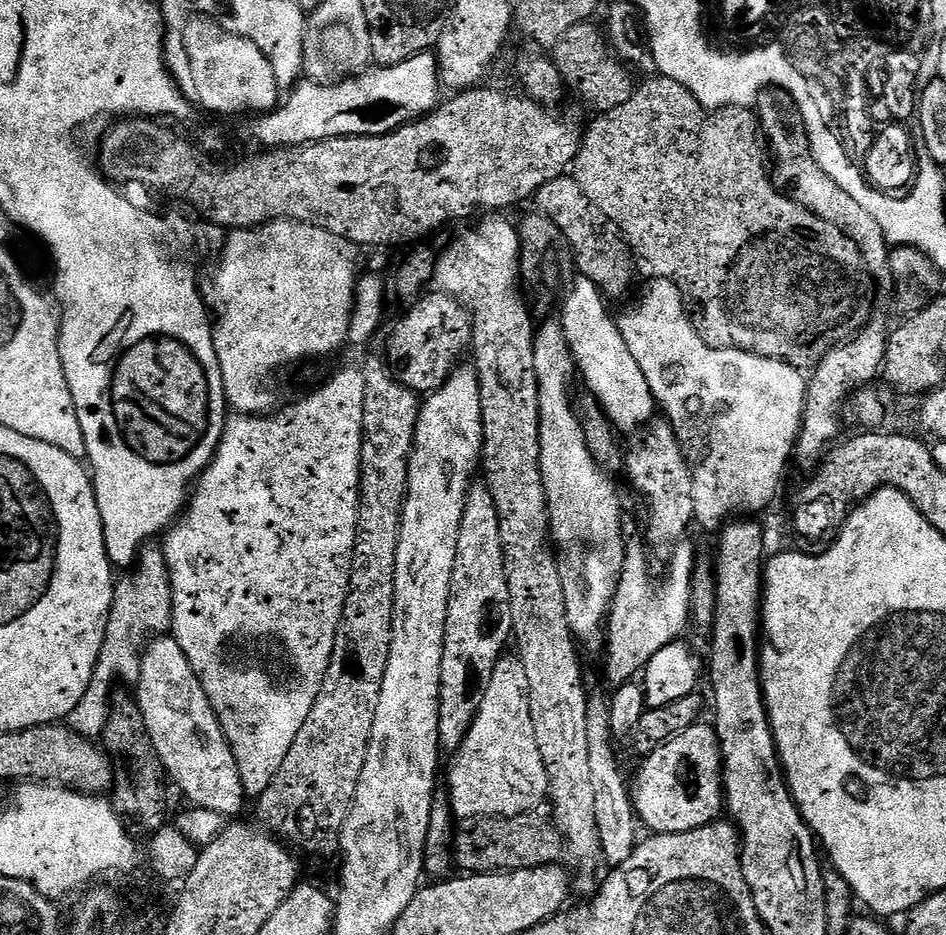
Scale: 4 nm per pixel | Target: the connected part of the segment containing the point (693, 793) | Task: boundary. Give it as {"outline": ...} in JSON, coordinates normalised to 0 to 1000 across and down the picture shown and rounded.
{"outline":[[[737,772],[732,779],[717,784],[710,790],[703,793],[685,809],[680,810],[677,827],[672,830],[672,840],[666,843],[668,861],[675,880],[681,881],[689,892],[717,892],[741,886],[747,881],[760,878],[767,864],[765,853],[765,832],[761,811],[761,790],[757,788],[756,778]]]}

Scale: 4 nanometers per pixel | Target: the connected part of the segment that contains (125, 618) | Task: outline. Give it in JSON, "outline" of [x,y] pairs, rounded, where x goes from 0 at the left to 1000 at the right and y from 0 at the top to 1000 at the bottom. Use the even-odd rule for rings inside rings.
{"outline":[[[154,584],[146,595],[146,610],[122,621],[117,655],[113,661],[109,691],[105,697],[104,714],[116,725],[127,725],[142,732],[148,725],[150,682],[174,679],[182,667],[182,635],[178,602],[172,587]]]}

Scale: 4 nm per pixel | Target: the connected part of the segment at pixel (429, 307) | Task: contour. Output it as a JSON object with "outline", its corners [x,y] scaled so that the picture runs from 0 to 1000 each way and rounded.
{"outline":[[[460,310],[445,316],[432,329],[436,330],[415,349],[414,356],[410,359],[410,381],[408,380],[408,385],[412,390],[414,401],[424,411],[429,412],[432,417],[441,421],[456,421],[474,407],[479,394],[483,393],[485,385],[482,384],[489,376],[494,378],[498,373],[499,339],[496,338],[495,330],[489,329],[480,318]]]}

